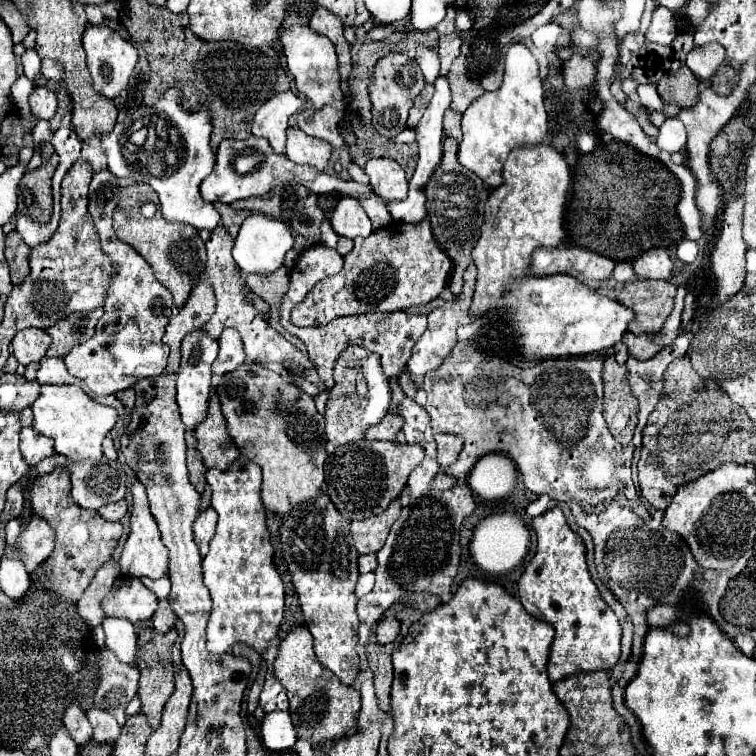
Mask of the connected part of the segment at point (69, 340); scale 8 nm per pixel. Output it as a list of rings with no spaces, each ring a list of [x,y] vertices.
[[[94,309],[88,313],[70,313],[68,317],[60,319],[56,325],[48,327],[52,337],[52,345],[48,347],[48,357],[66,357],[72,347],[82,345],[94,335],[94,327],[102,317],[102,309]]]

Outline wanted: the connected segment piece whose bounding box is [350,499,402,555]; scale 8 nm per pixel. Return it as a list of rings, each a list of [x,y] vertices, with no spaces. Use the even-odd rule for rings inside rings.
[[[394,499],[390,503],[390,507],[382,513],[382,515],[376,515],[376,517],[370,517],[370,519],[364,519],[364,521],[352,521],[350,523],[350,535],[352,535],[352,541],[354,541],[354,547],[360,555],[368,555],[368,553],[376,553],[388,533],[390,533],[390,527],[392,523],[398,519],[400,515],[400,501]]]

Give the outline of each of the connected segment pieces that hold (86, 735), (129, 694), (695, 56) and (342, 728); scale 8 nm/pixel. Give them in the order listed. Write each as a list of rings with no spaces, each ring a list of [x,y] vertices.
[[[78,703],[70,705],[68,711],[64,713],[64,727],[68,729],[70,737],[78,743],[84,745],[92,739],[92,729],[90,729],[90,721],[86,719],[86,713],[80,709]]]
[[[102,649],[98,653],[98,669],[100,679],[94,695],[94,705],[114,715],[118,725],[124,725],[124,709],[138,691],[138,669],[122,663],[110,649]]]
[[[708,43],[708,45],[702,45],[702,47],[694,47],[690,53],[688,53],[688,59],[686,59],[686,65],[690,67],[690,71],[706,81],[710,79],[716,69],[726,61],[726,53],[722,49],[722,45],[718,43]]]
[[[294,627],[280,643],[280,651],[274,661],[274,675],[288,693],[290,717],[300,739],[308,739],[314,747],[320,747],[324,741],[346,737],[350,729],[358,727],[360,693],[354,687],[342,685],[334,673],[320,665],[314,657],[312,637],[306,627]]]

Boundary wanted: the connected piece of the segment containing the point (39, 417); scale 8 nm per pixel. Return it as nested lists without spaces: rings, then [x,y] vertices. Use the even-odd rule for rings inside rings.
[[[42,385],[40,397],[32,405],[34,429],[54,439],[54,451],[80,463],[102,457],[102,441],[118,421],[118,411],[90,399],[78,385]]]

